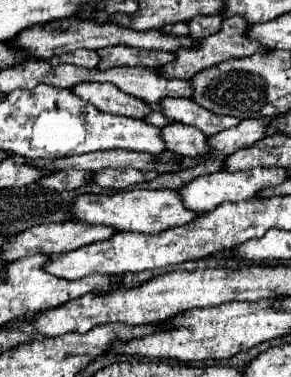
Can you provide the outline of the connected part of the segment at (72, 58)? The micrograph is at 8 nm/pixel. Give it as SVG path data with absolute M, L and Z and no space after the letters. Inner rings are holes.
M76 50L76 52L62 54L62 56L54 56L50 60L52 66L58 66L58 64L76 64L76 66L82 66L82 68L96 68L98 62L100 62L100 56L94 50Z

